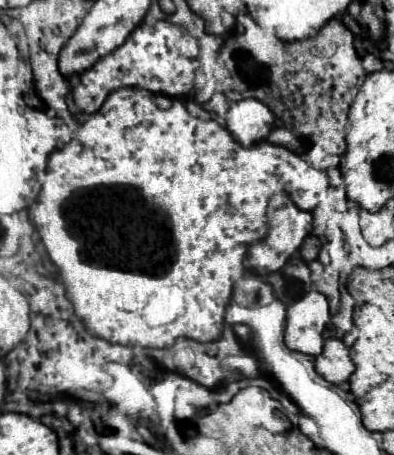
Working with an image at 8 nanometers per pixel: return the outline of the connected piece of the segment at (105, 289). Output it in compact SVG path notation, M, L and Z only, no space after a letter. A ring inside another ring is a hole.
M121 89L121 91L113 91L105 105L109 107L101 107L95 115L91 115L91 119L79 127L77 133L85 133L91 137L79 137L79 143L75 143L75 147L65 149L65 151L55 151L49 157L47 163L47 177L45 183L41 187L41 191L51 191L43 197L39 197L35 201L35 205L29 209L29 213L33 215L33 223L41 235L41 245L47 249L51 263L57 263L59 273L65 281L67 287L67 297L75 307L75 315L85 323L87 331L95 337L101 337L109 343L121 343L121 345L141 345L141 347L169 347L173 345L173 341L181 335L197 339L197 341L213 341L221 335L221 321L227 309L227 303L231 299L231 291L233 285L243 277L245 267L243 267L243 259L245 259L245 251L251 243L265 239L267 235L267 217L265 217L265 209L269 203L269 197L273 193L281 193L287 191L287 187L293 187L293 203L303 209L303 211L313 211L315 205L319 203L317 193L321 191L321 187L325 185L321 179L323 175L315 169L311 169L309 175L309 165L295 155L293 151L279 147L279 145L271 145L269 141L261 141L253 147L243 147L241 143L237 143L229 131L219 125L215 119L197 119L193 115L189 115L189 111L185 109L185 105L179 99L173 99L169 109L159 109L155 103L153 93L145 91L145 89ZM103 219L107 219L107 233L101 233L103 227ZM149 283L171 283L171 285L179 285L185 291L185 303L187 303L187 311L185 315L181 315L175 323L171 325L163 325L163 327L151 327L149 323L145 323L143 315L139 313L137 307L141 307L141 295L145 295L145 291L149 289Z

